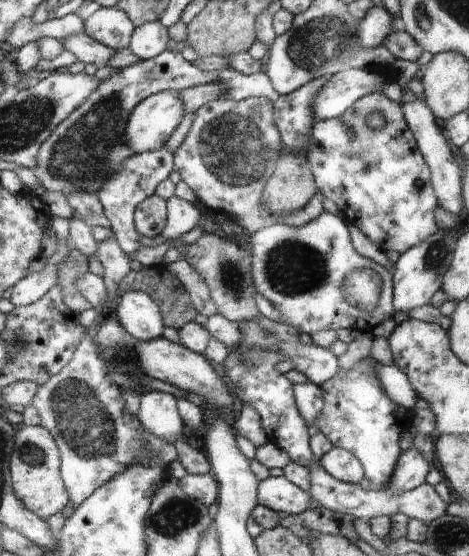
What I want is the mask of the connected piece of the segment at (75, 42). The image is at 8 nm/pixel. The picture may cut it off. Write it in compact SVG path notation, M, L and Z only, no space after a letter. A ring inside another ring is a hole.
M76 32L62 40L64 51L74 54L78 62L92 63L97 67L108 64L108 60L116 54L117 50L110 50L106 45L96 42L86 32Z

